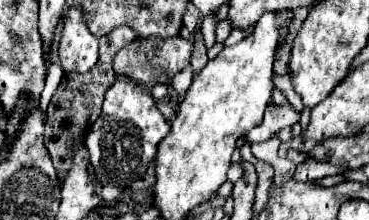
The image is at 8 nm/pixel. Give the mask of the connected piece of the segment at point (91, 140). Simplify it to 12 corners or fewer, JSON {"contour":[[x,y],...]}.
{"contour":[[134,81],[106,91],[84,143],[100,183],[144,177],[170,123]]}

